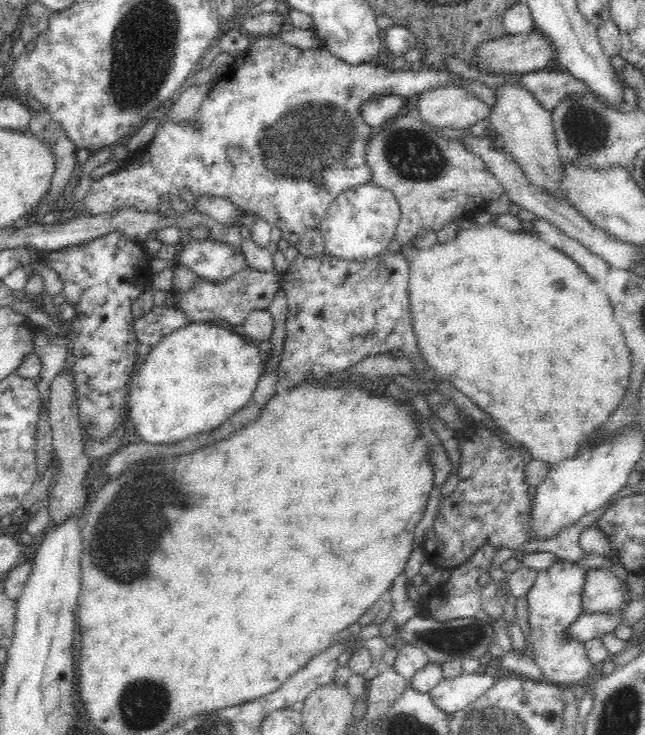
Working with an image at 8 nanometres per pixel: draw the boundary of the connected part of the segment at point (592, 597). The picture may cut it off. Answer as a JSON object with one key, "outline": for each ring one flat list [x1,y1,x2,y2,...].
{"outline":[[604,568,587,570,583,599,584,612,625,606,624,591,616,574]]}

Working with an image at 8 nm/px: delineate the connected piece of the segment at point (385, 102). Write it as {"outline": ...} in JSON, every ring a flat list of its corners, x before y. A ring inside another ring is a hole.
{"outline":[[379,95,360,105,360,114,368,126,385,127,398,114,402,114,407,98,395,95]]}

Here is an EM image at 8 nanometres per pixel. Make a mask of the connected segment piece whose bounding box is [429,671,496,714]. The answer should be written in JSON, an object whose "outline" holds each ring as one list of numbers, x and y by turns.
{"outline":[[463,672,460,676,451,679,442,679,429,695,434,704,444,712,455,713,474,702,485,690,488,690,496,676,472,672]]}

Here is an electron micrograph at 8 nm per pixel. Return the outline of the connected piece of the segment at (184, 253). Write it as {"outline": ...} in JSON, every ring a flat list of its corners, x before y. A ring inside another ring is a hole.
{"outline":[[186,237,177,246,181,264,210,281,221,281,247,265,242,246,234,247,222,239]]}

